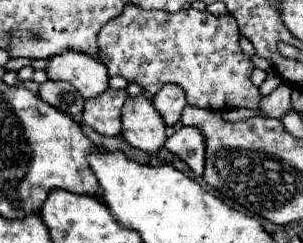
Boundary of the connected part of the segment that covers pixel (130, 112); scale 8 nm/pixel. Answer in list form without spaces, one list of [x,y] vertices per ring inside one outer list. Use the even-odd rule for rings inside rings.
[[[129,97],[123,105],[121,121],[121,135],[131,147],[137,147],[147,153],[155,153],[163,147],[167,139],[165,121],[147,97]]]

